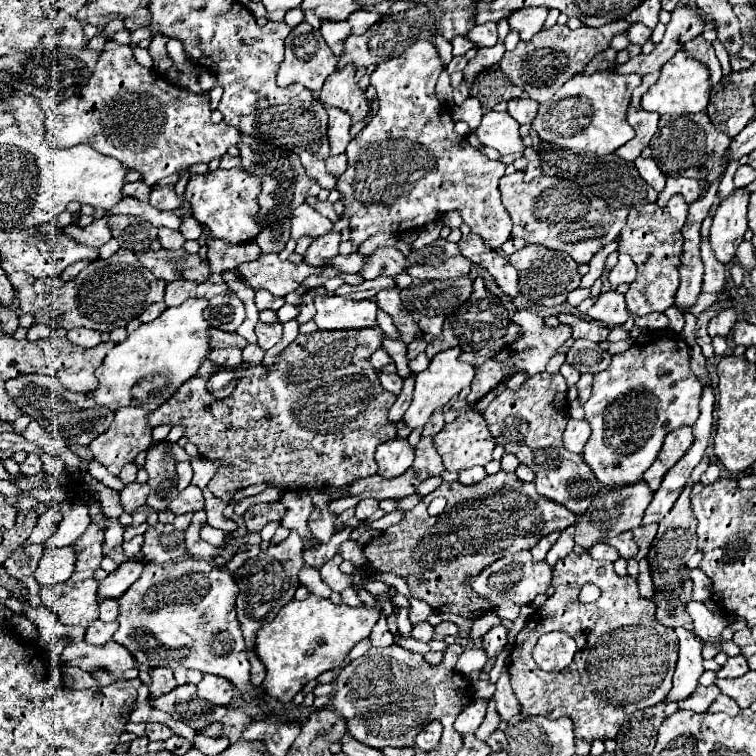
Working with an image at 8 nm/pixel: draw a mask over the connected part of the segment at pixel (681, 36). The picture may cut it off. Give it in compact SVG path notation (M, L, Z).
M679 5L671 13L667 33L665 33L663 41L653 49L653 53L649 53L649 55L641 53L641 55L629 59L625 65L613 67L613 71L637 73L637 75L647 75L647 73L659 71L683 47L683 43L701 35L703 27L705 27L705 17L703 17L701 9L689 7L689 5Z

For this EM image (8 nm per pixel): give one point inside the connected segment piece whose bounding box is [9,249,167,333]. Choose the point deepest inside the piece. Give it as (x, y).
(108, 293)

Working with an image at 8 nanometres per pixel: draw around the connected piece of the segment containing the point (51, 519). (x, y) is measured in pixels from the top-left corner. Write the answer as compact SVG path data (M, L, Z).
M59 505L49 507L49 509L39 517L39 521L37 521L31 537L25 541L25 545L27 545L27 543L41 543L41 545L45 545L45 543L49 541L49 537L57 531L59 521L61 521L61 509L59 509Z

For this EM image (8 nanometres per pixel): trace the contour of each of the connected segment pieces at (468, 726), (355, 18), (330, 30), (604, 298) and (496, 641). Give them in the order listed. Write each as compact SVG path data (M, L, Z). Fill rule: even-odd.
M475 699L467 709L463 709L463 713L459 713L459 717L455 721L455 729L461 735L475 733L477 727L485 719L485 711L487 711L487 701L485 699Z
M355 11L347 21L353 25L353 35L363 35L371 25L381 21L381 15L371 11Z
M321 21L321 33L335 57L343 55L343 41L351 35L351 25L347 21Z
M617 291L601 293L595 305L587 309L587 317L593 321L601 321L605 325L623 325L629 319L625 297Z
M503 625L493 627L485 637L483 637L483 649L487 651L489 657L493 657L495 653L499 653L507 643L507 629Z

